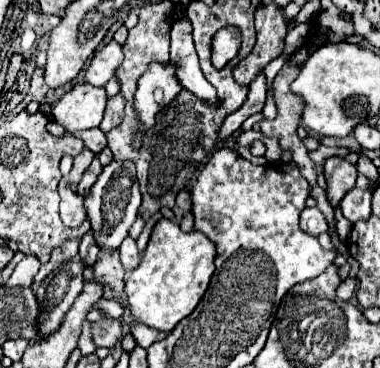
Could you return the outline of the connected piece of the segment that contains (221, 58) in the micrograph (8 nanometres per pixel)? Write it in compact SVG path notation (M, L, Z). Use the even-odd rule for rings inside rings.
M224 28L212 40L212 66L222 70L238 54L238 50L240 50L240 30ZM224 36L232 36L232 42Z

